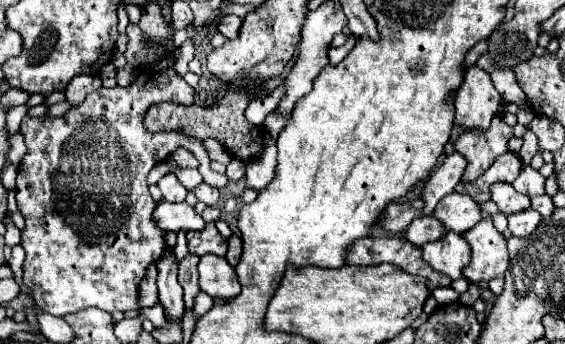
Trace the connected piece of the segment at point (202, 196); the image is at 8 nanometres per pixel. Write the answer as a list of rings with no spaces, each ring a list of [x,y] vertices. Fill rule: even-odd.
[[[204,182],[194,190],[194,194],[196,194],[198,202],[204,202],[206,206],[216,206],[216,204],[218,204],[218,200],[220,200],[218,190],[216,190],[216,188],[212,188],[212,186],[208,186],[208,184],[204,184]]]

